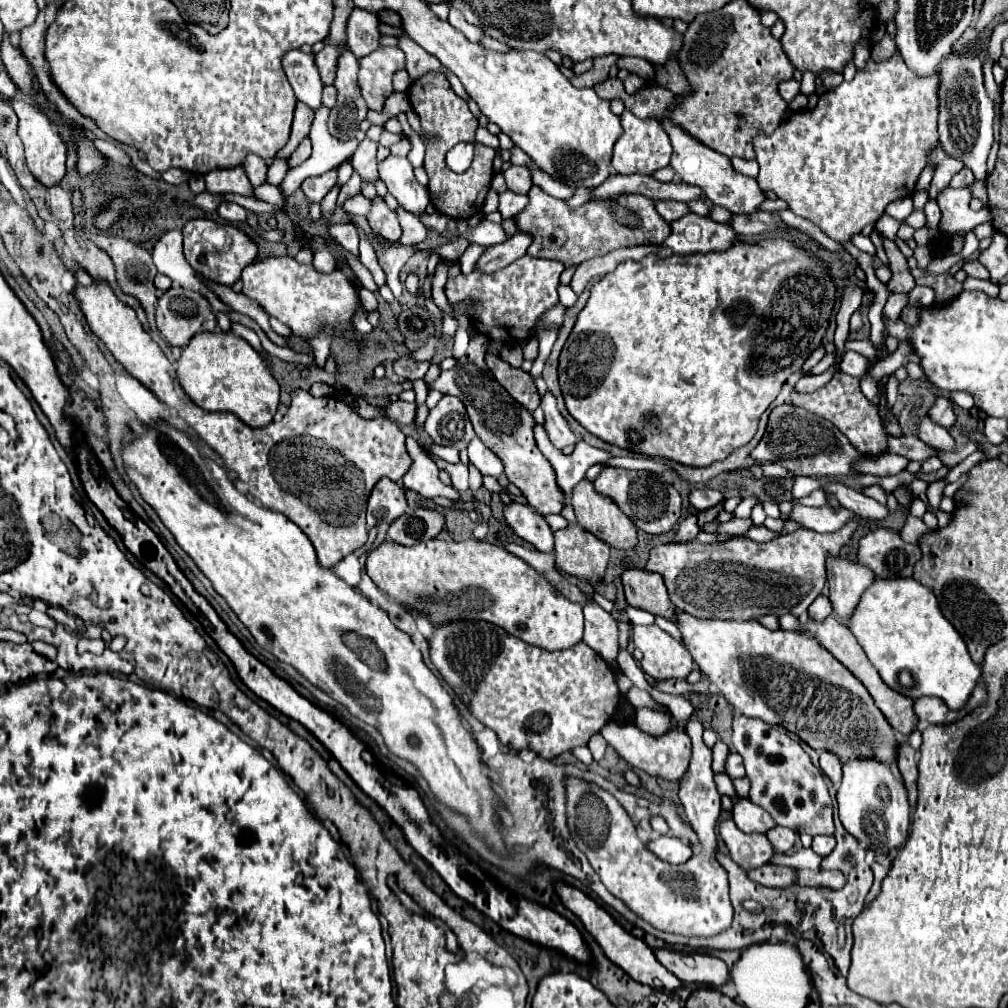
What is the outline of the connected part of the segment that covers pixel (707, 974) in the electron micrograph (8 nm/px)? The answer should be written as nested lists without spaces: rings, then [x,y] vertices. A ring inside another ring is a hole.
[[[654,949],[656,959],[682,983],[718,987],[728,979],[728,967],[722,959],[708,953],[682,953],[672,949]]]

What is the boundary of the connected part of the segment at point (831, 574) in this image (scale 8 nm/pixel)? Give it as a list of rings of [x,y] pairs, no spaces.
[[[828,555],[826,573],[832,609],[840,621],[846,621],[856,609],[862,593],[872,585],[874,575],[868,567],[834,555]]]

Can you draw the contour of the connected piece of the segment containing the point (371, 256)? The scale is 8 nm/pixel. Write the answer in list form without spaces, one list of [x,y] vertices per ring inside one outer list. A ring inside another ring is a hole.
[[[360,233],[360,261],[362,261],[362,265],[372,273],[376,285],[384,285],[384,283],[386,283],[386,273],[382,271],[378,259],[376,259],[374,249],[372,249],[370,243],[364,239],[362,233]]]

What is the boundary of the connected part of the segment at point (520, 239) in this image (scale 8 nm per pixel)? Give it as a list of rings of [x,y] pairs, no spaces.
[[[516,233],[512,239],[500,243],[500,245],[492,245],[488,247],[482,257],[478,259],[476,263],[476,269],[492,275],[496,273],[498,269],[506,267],[508,263],[516,261],[518,257],[522,257],[528,249],[528,245],[532,243],[532,237],[530,235],[522,235],[522,233]]]

